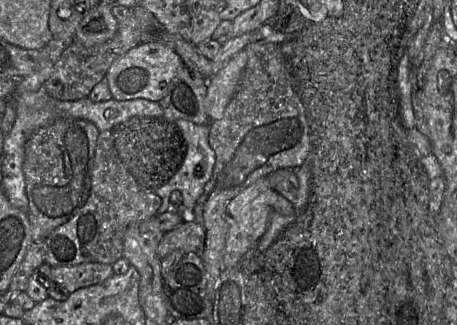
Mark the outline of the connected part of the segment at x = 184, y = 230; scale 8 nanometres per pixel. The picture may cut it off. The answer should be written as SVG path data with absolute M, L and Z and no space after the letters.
M188 217L176 228L164 232L158 246L158 255L163 259L175 250L200 253L204 241L205 233L202 226Z

